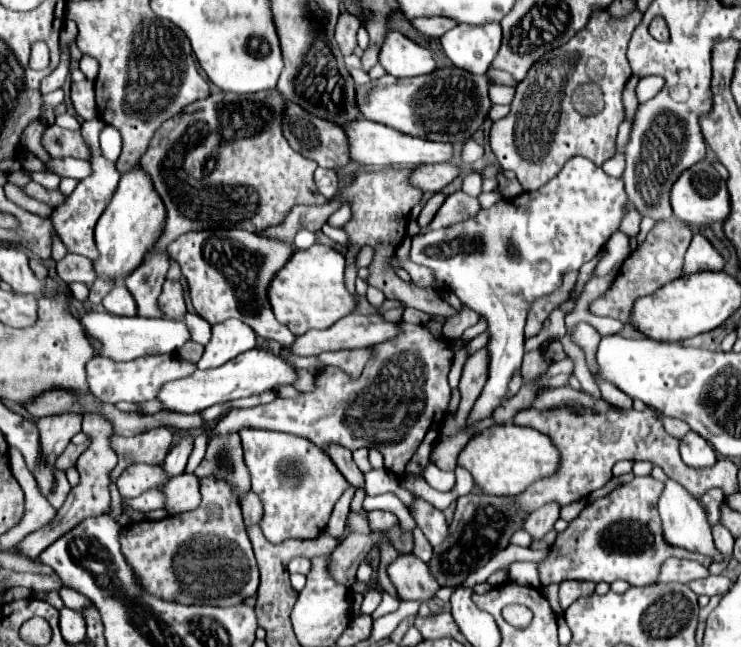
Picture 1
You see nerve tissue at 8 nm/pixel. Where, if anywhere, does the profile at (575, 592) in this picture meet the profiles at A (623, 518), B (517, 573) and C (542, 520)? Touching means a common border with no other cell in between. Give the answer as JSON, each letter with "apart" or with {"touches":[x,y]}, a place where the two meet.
{"A":{"touches":[578,580]},"B":"apart","C":"apart"}

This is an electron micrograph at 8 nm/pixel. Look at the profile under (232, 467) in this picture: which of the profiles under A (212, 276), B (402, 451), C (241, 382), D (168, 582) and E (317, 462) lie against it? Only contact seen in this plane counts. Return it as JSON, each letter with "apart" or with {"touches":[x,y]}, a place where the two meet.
{"A":"apart","B":{"touches":[223,435]},"C":"apart","D":{"touches":[225,480]},"E":{"touches":[245,461]}}

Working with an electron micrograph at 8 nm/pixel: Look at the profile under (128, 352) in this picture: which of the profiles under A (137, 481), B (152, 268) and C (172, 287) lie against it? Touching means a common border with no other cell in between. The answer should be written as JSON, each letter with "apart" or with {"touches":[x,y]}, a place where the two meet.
{"A":"apart","B":{"touches":[150,317]},"C":{"touches":[174,319]}}

